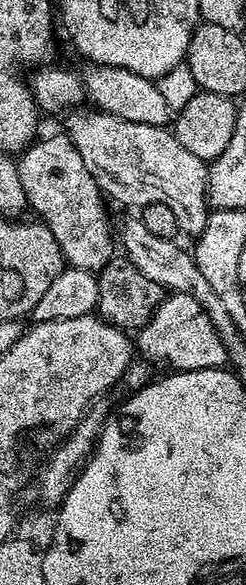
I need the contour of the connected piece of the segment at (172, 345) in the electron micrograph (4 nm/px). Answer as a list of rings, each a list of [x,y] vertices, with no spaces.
[[[172,293],[164,297],[149,322],[138,331],[137,350],[144,359],[156,358],[164,362],[167,368],[178,372],[181,370],[217,370],[228,361],[227,348],[219,339],[218,332],[206,316],[187,318],[193,299],[187,294]]]

